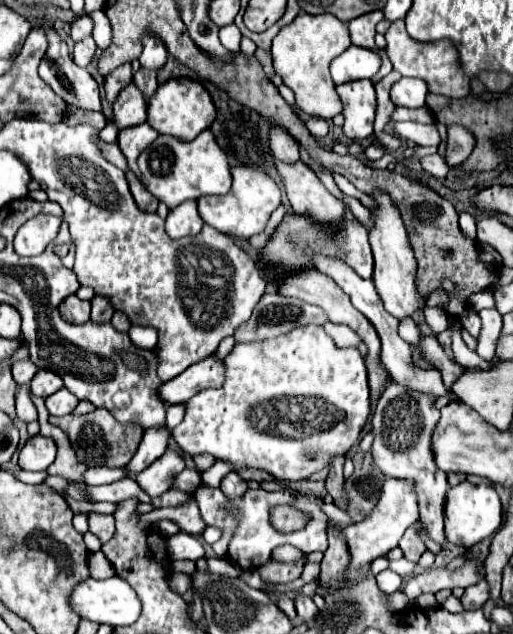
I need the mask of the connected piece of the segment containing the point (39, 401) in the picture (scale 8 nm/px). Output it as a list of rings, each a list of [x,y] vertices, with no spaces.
[[[30,393],[30,397],[32,397],[32,401],[34,401],[36,409],[38,409],[40,433],[46,435],[46,437],[50,437],[50,439],[54,439],[54,441],[56,441],[56,447],[58,447],[56,461],[48,467],[48,475],[60,475],[60,477],[64,477],[66,481],[82,483],[82,473],[86,471],[86,465],[78,463],[76,453],[74,453],[74,449],[70,447],[70,441],[68,441],[66,433],[48,423],[50,413],[48,413],[48,409],[46,409],[46,405],[44,405],[44,399],[42,399],[42,397],[36,397],[36,395],[32,395],[32,393]]]

